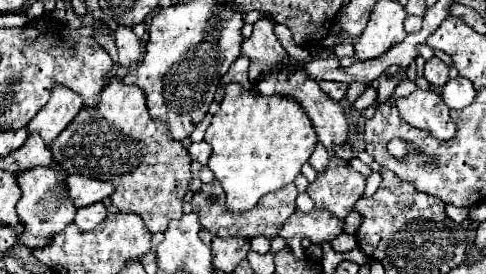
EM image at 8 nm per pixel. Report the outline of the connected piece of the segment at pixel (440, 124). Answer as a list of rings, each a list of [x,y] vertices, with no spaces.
[[[415,90],[409,96],[397,98],[395,106],[401,118],[413,128],[427,130],[439,140],[449,140],[455,136],[455,124],[449,116],[449,108],[437,92]]]

